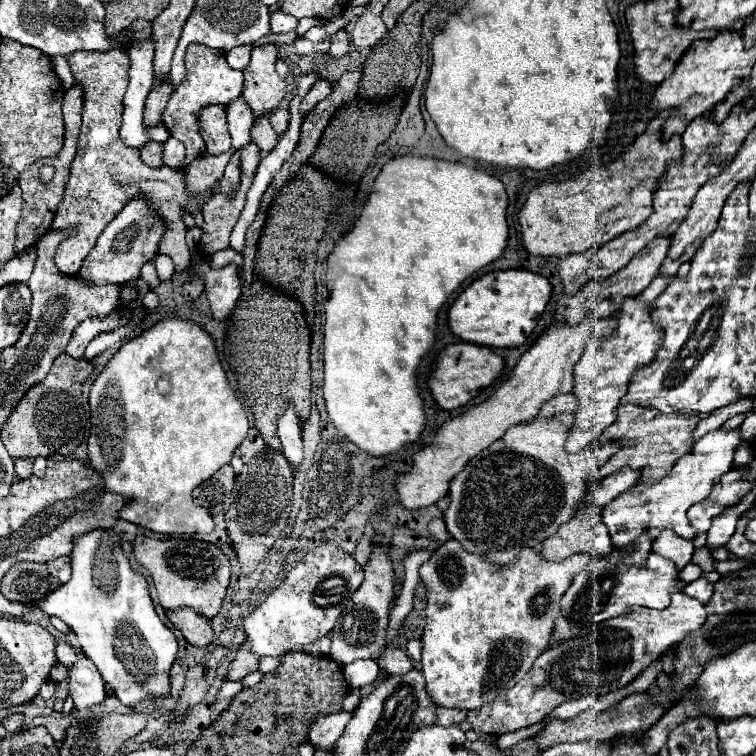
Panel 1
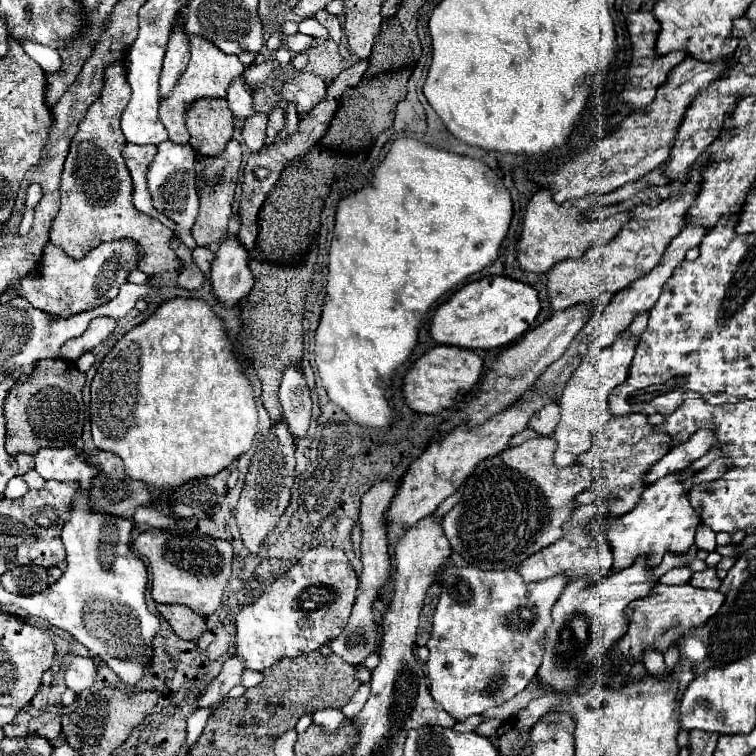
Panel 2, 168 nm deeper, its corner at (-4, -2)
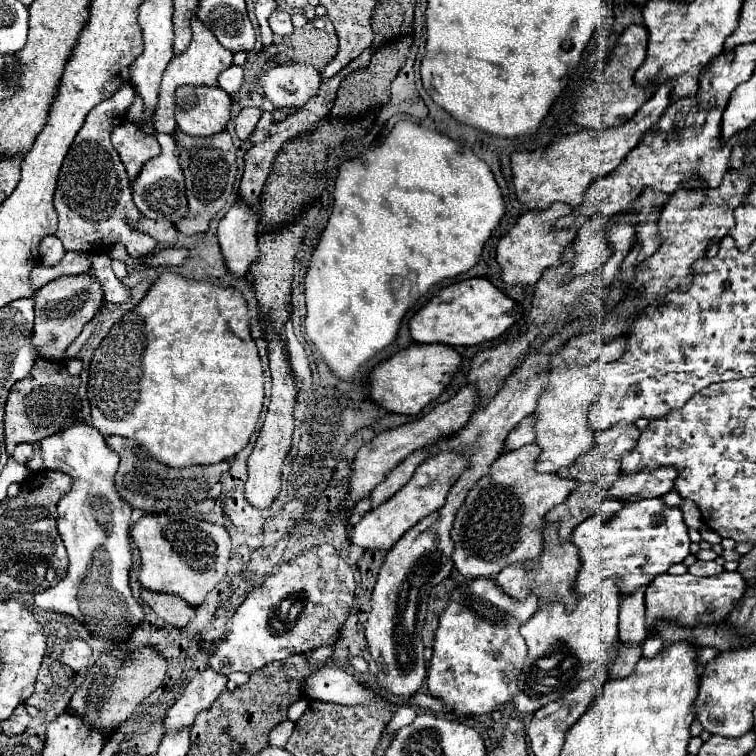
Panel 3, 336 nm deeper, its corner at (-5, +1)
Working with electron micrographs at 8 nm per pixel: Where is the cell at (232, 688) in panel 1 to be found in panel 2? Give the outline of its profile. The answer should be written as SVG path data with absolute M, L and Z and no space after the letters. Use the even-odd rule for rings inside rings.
M214 706L202 708L202 710L198 710L198 712L194 712L194 714L188 716L188 720L186 720L186 740L184 740L184 746L186 746L186 748L190 748L190 746L200 738L202 730L204 730L208 718L210 718L212 708L214 708Z

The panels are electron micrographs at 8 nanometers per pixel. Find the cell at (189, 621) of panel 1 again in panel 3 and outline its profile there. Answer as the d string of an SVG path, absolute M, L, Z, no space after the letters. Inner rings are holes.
M141 591L143 601L167 623L171 623L173 627L185 627L191 623L191 619L195 617L195 609L191 605L187 605L181 597L177 595L161 595L155 591Z

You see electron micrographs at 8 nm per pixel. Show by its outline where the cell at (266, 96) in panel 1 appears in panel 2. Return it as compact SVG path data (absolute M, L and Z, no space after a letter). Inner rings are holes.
M262 62L262 64L252 64L248 66L248 70L244 70L244 80L250 88L258 88L262 86L262 82L270 76L272 72L272 62Z

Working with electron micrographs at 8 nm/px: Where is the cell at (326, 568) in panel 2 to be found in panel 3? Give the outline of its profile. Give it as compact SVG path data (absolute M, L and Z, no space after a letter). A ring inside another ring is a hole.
M331 543L307 549L299 557L287 561L275 575L267 577L263 585L253 589L253 593L243 601L243 605L233 613L231 631L219 645L219 649L209 657L209 667L219 671L221 675L229 675L235 671L253 673L271 661L287 659L293 653L309 653L329 643L349 617L355 599L355 587L357 585L353 569L345 563L345 559L337 553L337 549Z

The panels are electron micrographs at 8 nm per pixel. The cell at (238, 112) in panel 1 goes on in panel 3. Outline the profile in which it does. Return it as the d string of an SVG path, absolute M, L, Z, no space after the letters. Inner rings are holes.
M233 65L219 75L219 87L227 91L231 97L241 89L243 83L243 65Z

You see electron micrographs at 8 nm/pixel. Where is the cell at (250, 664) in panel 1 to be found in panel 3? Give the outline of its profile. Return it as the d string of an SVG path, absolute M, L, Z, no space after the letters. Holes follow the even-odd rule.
M205 669L195 675L185 687L179 701L169 709L165 717L165 731L177 731L181 727L191 727L197 713L211 707L215 699L225 691L229 677L217 671Z

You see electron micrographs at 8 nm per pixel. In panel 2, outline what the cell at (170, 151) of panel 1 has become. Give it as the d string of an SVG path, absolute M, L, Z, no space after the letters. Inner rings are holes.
M166 140L158 146L158 154L146 172L148 192L152 196L154 208L176 224L176 230L174 230L176 236L190 250L196 248L196 242L190 234L190 228L192 228L196 214L198 214L198 194L196 194L196 182L194 182L194 158L196 158L196 154L188 144L174 144L174 142Z

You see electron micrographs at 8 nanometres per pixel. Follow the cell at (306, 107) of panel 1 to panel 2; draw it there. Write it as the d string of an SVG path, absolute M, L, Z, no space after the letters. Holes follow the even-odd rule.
M298 72L294 78L288 78L280 88L280 98L294 104L300 116L308 114L324 96L324 80L310 72Z

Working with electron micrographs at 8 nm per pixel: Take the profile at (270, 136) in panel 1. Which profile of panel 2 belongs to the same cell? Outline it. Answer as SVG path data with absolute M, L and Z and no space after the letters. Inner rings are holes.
M252 114L244 120L244 126L242 126L242 138L246 142L246 146L252 150L252 152L258 152L262 146L264 146L264 140L266 140L266 114Z

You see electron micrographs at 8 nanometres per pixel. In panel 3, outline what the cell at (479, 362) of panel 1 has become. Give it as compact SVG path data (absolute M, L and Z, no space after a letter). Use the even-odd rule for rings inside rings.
M411 345L395 353L389 361L379 363L371 373L371 399L381 403L387 411L417 415L425 405L437 399L453 381L461 367L461 355L449 345Z

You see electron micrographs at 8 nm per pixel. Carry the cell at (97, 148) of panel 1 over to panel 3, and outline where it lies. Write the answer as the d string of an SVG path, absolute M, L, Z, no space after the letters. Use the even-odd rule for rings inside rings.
M123 83L113 97L95 105L63 161L55 191L55 209L59 213L59 229L55 235L61 239L65 251L105 253L115 243L121 243L131 257L147 257L159 249L153 237L139 233L129 223L143 219L143 215L133 203L129 177L109 139L111 131L125 121L133 99L135 89Z

